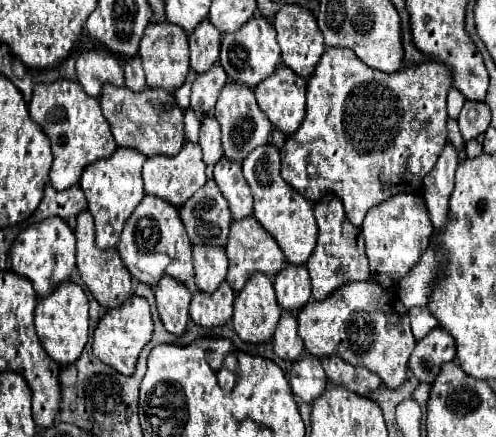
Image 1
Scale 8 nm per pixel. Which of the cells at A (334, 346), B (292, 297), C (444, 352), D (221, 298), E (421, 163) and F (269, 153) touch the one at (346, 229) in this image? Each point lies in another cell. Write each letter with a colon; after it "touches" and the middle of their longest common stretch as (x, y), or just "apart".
A: touches (338, 289)
B: touches (309, 280)
C: apart
D: apart
E: touches (342, 207)
F: touches (317, 233)

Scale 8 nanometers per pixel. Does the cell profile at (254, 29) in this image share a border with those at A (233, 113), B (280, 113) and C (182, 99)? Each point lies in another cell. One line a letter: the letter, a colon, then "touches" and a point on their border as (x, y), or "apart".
A: touches (240, 84)
B: touches (268, 76)
C: apart

